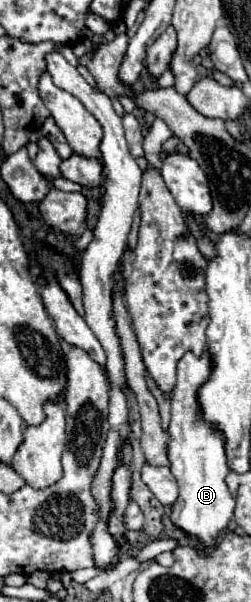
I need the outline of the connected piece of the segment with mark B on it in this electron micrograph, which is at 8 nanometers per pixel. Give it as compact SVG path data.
M205 350L201 356L195 356L191 352L183 354L183 358L177 362L177 382L173 388L169 424L169 462L171 472L179 484L179 500L173 504L171 520L187 534L197 536L203 548L213 548L217 544L217 536L221 534L221 530L227 528L235 508L235 500L225 484L229 466L225 456L223 432L215 424L203 420L201 406L197 402L199 388L203 386L203 382L207 382L211 370L213 358L209 350Z

